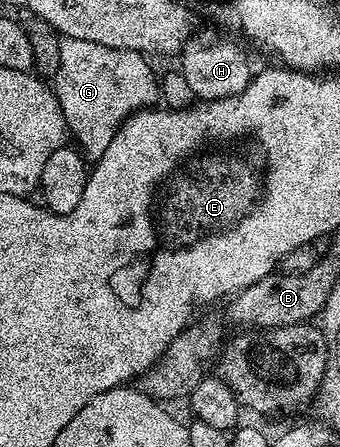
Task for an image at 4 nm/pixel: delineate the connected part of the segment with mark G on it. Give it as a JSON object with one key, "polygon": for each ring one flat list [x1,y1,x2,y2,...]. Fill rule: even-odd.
{"polygon":[[107,49,100,51,89,51,93,53,89,53,86,55,85,59,87,63,73,63,73,59,69,56,69,53,63,53,60,57,60,65,59,71,56,76,53,78,53,90,57,96,57,101,60,104,60,109,64,113,65,126,66,130,70,133,70,136,75,137,75,142,78,145,78,148,82,151,82,154,90,161,95,163,99,158,102,157,103,152,107,151,107,147,110,146,111,139,117,134,118,129,120,128,122,122,126,120,126,118,136,112,138,109,143,109,149,106,152,106,154,102,158,100,159,97,159,77,158,74,155,75,152,67,149,65,148,61,150,61,144,54,131,52,129,50,122,49]]}

